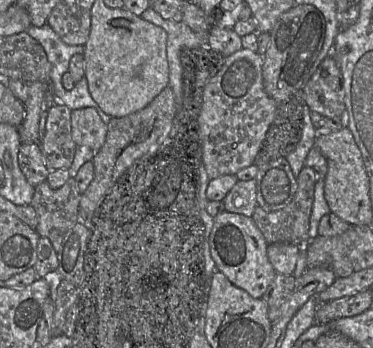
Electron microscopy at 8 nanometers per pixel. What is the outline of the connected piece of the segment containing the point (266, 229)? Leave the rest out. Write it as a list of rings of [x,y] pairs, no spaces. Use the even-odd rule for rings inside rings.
[[[304,166],[297,176],[298,188],[292,201],[283,209],[266,211],[256,206],[252,219],[269,244],[287,243],[304,245],[310,242],[309,228],[314,201],[315,173],[310,167]]]

